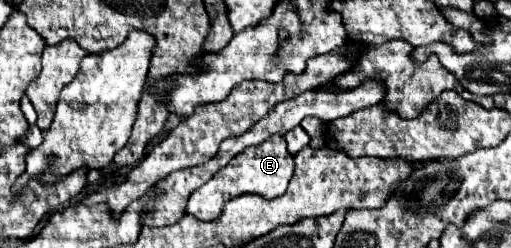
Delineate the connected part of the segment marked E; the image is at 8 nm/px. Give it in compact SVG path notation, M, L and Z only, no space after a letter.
M272 136L266 142L258 144L256 148L246 148L244 152L240 152L240 156L230 160L228 168L222 168L220 172L216 172L212 180L208 180L208 184L192 192L186 206L186 214L196 216L198 220L216 220L216 216L220 216L228 200L246 192L258 194L262 198L276 198L286 190L292 172L294 172L294 160L292 154L286 150L284 136Z

